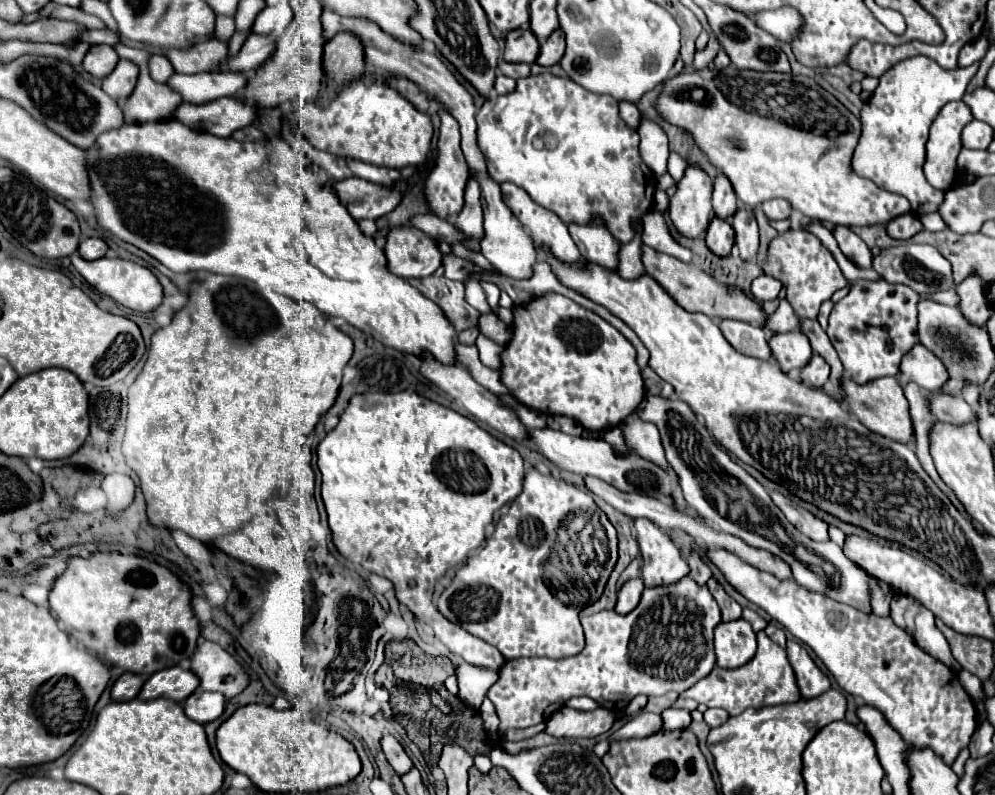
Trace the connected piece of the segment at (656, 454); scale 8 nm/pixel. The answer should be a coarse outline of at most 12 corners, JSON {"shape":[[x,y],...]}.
{"shape":[[632,413],[624,423],[636,453],[668,471],[656,425]]}

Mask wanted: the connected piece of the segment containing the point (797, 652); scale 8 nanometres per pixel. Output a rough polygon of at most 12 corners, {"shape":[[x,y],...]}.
{"shape":[[788,641],[788,661],[802,697],[830,689],[828,677],[806,647]]}

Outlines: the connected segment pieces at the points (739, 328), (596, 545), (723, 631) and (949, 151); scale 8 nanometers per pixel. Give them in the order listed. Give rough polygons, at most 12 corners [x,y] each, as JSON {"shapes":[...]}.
{"shapes":[[[726,319],[720,329],[736,351],[772,359],[762,327]],[[530,467],[438,611],[506,659],[572,657],[618,535]],[[744,619],[720,623],[714,649],[720,667],[742,667],[756,653]],[[964,101],[942,107],[930,127],[924,173],[948,191],[958,179],[960,131],[972,119]]]}

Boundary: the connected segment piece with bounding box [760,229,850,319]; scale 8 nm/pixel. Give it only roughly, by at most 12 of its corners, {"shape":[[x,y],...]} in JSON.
{"shape":[[816,235],[770,241],[760,269],[784,285],[800,319],[816,319],[850,285]]}

